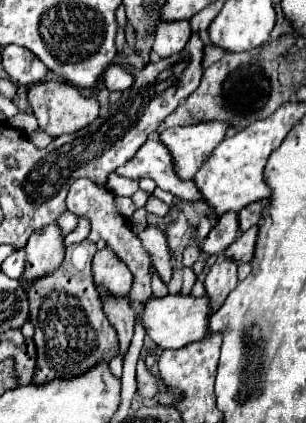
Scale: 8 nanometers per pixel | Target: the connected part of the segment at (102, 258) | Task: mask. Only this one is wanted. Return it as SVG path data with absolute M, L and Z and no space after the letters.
M108 248L96 252L92 274L96 286L100 288L110 288L110 292L120 296L126 296L130 292L130 284L132 284L130 270L124 264L120 264L120 260L114 260Z

